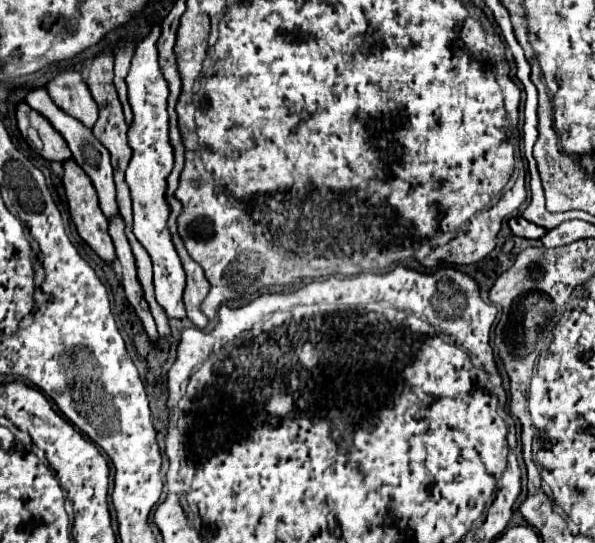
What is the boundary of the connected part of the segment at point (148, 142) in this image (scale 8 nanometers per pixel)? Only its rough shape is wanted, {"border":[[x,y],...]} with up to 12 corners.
{"border":[[160,26],[126,76],[134,120],[126,170],[134,236],[154,264],[156,300],[184,318],[186,274],[166,228],[168,84]]}

